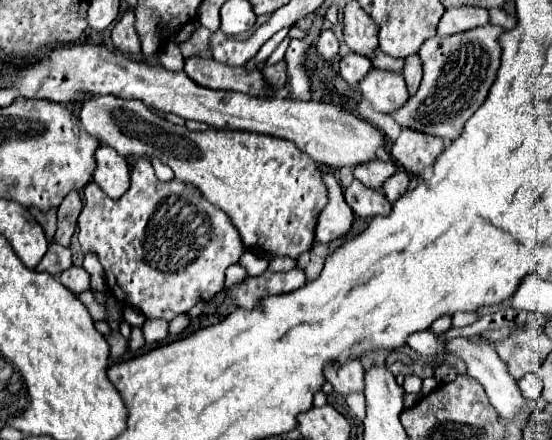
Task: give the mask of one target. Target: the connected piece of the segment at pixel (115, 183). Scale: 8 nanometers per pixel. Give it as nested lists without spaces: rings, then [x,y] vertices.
[[[102,145],[96,151],[96,173],[94,173],[94,183],[112,199],[122,197],[128,187],[130,187],[130,167],[128,159],[114,151],[108,145]]]

